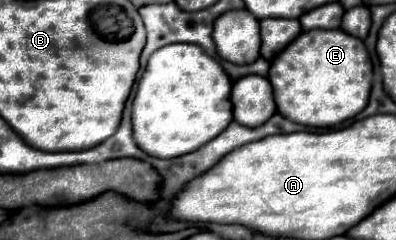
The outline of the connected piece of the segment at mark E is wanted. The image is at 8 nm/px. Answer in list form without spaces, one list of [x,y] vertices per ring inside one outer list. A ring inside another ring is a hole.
[[[313,29],[303,31],[271,61],[267,79],[273,85],[279,115],[307,127],[331,127],[365,109],[373,81],[373,65],[361,39],[341,29]]]

